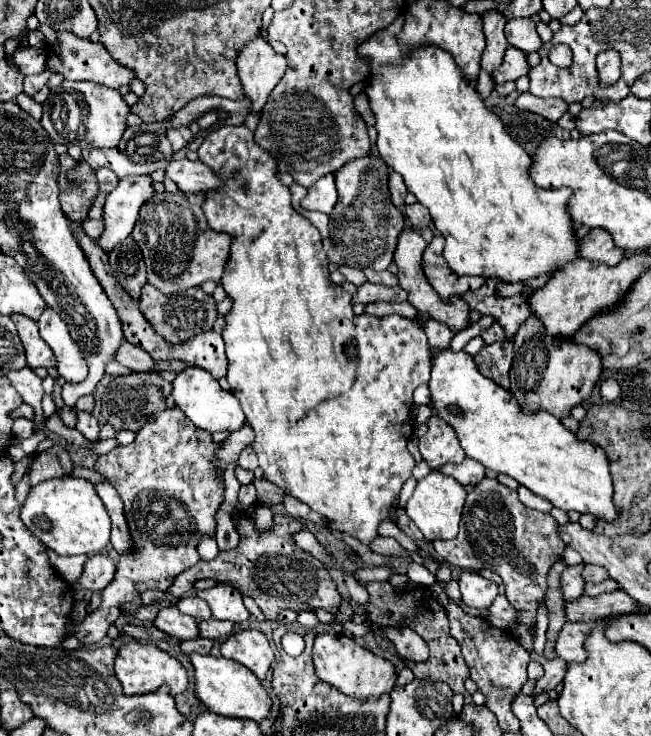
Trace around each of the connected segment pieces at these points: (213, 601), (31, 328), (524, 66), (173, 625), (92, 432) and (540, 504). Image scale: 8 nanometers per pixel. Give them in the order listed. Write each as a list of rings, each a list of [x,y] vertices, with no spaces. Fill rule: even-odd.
[[[217,584],[207,590],[199,590],[199,598],[203,598],[215,620],[231,620],[231,622],[245,622],[249,618],[249,612],[243,606],[243,598],[235,586],[229,584]]]
[[[11,316],[11,318],[15,322],[15,326],[17,326],[19,338],[23,342],[27,366],[29,368],[39,368],[39,366],[55,368],[57,364],[53,364],[53,350],[47,348],[45,342],[41,340],[41,336],[37,332],[37,322],[29,320],[27,316]]]
[[[507,46],[507,52],[505,52],[505,58],[503,58],[503,64],[495,70],[493,74],[493,80],[497,84],[505,84],[509,80],[519,80],[521,76],[527,76],[529,74],[529,62],[527,62],[527,54],[523,54],[521,50],[513,48],[513,46]]]
[[[171,604],[171,606],[163,606],[153,624],[155,624],[161,632],[165,632],[167,636],[177,638],[179,642],[199,638],[197,620],[191,618],[191,616],[181,614],[173,604]]]
[[[77,412],[77,426],[75,426],[91,444],[99,440],[99,426],[93,414],[89,412]]]
[[[519,486],[517,492],[519,492],[519,500],[521,500],[525,506],[535,508],[535,510],[541,510],[541,512],[551,512],[553,504],[551,504],[547,498],[541,498],[541,496],[533,494],[533,492],[531,492],[529,488],[525,488],[525,486]]]

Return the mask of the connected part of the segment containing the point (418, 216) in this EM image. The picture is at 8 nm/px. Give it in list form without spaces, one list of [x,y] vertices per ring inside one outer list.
[[[415,202],[411,206],[405,206],[405,214],[407,214],[407,218],[411,220],[411,224],[415,228],[427,228],[429,222],[431,222],[429,210],[423,204],[419,204],[419,202]]]

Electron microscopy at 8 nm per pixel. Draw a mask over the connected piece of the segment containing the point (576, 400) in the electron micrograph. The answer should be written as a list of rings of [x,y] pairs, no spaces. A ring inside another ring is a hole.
[[[529,316],[513,338],[515,358],[511,368],[511,394],[525,412],[551,412],[557,418],[571,416],[571,408],[587,400],[603,372],[601,358],[595,350],[579,346],[573,340],[557,340],[543,334],[535,316]],[[527,354],[533,354],[527,358]],[[547,356],[547,360],[545,360]],[[535,382],[535,384],[533,384]]]

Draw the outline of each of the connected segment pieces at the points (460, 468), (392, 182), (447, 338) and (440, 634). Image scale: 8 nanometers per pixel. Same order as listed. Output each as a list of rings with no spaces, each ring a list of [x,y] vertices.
[[[465,458],[461,464],[445,464],[443,468],[439,468],[439,472],[453,476],[463,486],[479,484],[485,478],[485,466],[481,466],[473,458]]]
[[[389,172],[389,192],[391,192],[393,204],[401,210],[401,208],[405,206],[407,188],[405,188],[405,184],[403,184],[403,176],[399,176],[397,172]]]
[[[427,318],[427,320],[423,322],[423,330],[425,330],[425,334],[427,334],[427,338],[429,338],[429,346],[431,346],[433,350],[443,350],[443,348],[447,348],[449,342],[451,342],[451,338],[455,335],[445,324],[435,322],[435,320],[431,320],[431,318]]]
[[[373,582],[365,586],[367,592],[371,594],[371,602],[365,606],[365,610],[369,612],[369,620],[377,626],[399,626],[399,628],[411,628],[415,630],[421,638],[425,638],[425,642],[429,644],[429,658],[427,662],[421,664],[409,664],[409,668],[413,670],[415,678],[433,678],[433,680],[441,680],[445,684],[449,684],[449,688],[453,692],[469,695],[463,682],[469,678],[469,668],[461,656],[461,648],[457,644],[455,638],[451,638],[449,634],[449,622],[447,622],[447,614],[445,608],[437,602],[437,598],[433,594],[429,594],[427,588],[419,588],[419,590],[411,590],[411,594],[405,592],[397,592],[389,586],[389,582]]]

